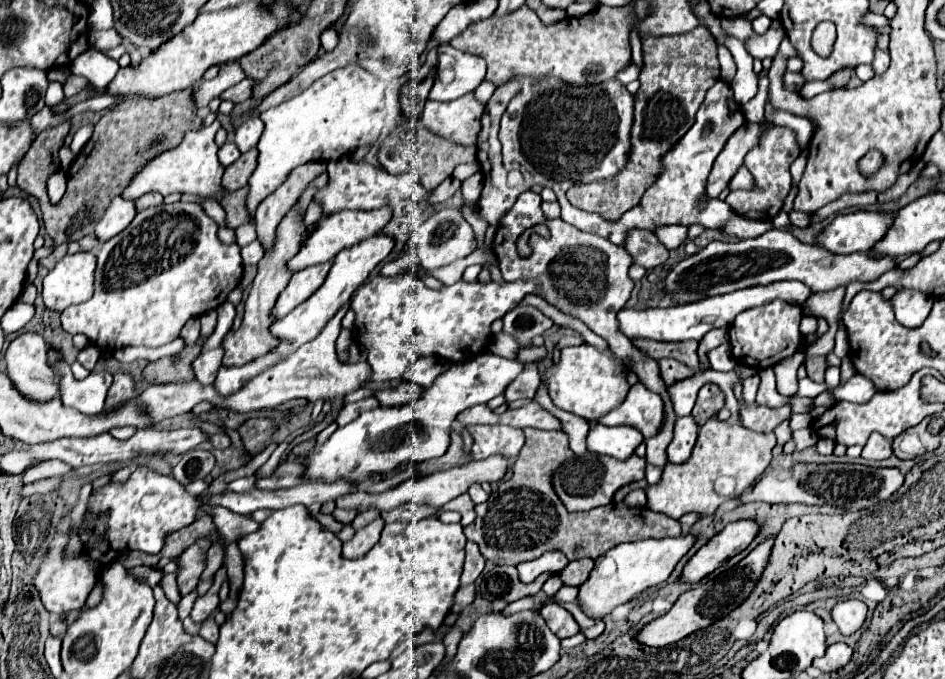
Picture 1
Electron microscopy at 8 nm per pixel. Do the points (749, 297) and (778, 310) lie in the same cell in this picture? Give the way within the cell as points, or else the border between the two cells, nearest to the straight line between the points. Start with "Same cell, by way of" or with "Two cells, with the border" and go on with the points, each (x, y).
Two cells, with the border (728, 327), (732, 325), (738, 314), (750, 308), (763, 307), (763, 305), (777, 299), (802, 304)

